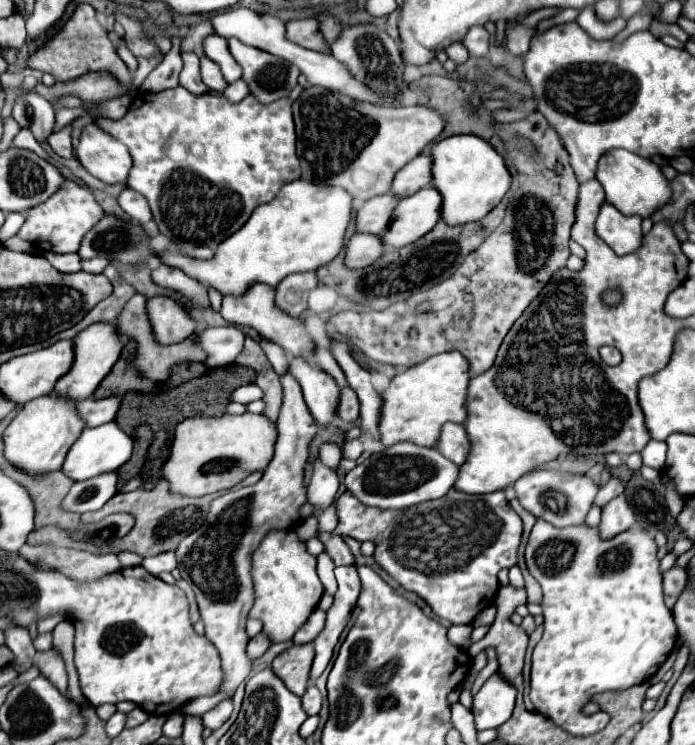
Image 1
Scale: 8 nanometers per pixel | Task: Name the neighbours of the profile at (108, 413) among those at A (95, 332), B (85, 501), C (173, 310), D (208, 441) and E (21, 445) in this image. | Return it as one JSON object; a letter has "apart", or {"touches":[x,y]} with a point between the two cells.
{"A":{"touches":[84,398]},"B":"apart","C":"apart","D":"apart","E":{"touches":[79,414]}}

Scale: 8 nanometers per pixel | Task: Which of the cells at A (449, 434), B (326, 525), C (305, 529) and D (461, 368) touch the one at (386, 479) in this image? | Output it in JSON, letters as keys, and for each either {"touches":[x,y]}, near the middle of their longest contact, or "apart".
{"A":{"touches":[446,457]},"B":"apart","C":"apart","D":{"touches":[414,443]}}

